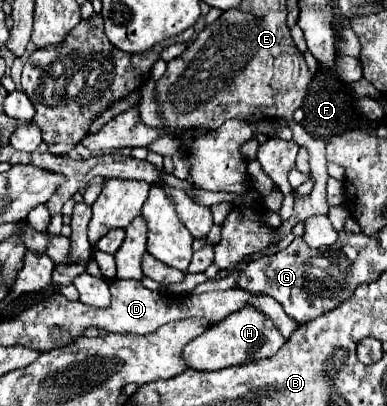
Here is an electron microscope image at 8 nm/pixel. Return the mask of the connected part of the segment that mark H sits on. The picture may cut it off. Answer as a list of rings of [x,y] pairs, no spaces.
[[[246,306],[238,312],[234,312],[232,316],[228,316],[226,320],[222,320],[220,324],[210,326],[194,342],[186,344],[186,348],[182,352],[182,358],[186,360],[188,368],[198,370],[198,372],[222,370],[222,368],[228,368],[228,366],[250,364],[250,362],[256,362],[256,360],[262,360],[262,358],[270,358],[282,348],[284,342],[286,342],[286,338],[278,332],[278,328],[274,328],[270,318],[260,314],[256,308]]]

